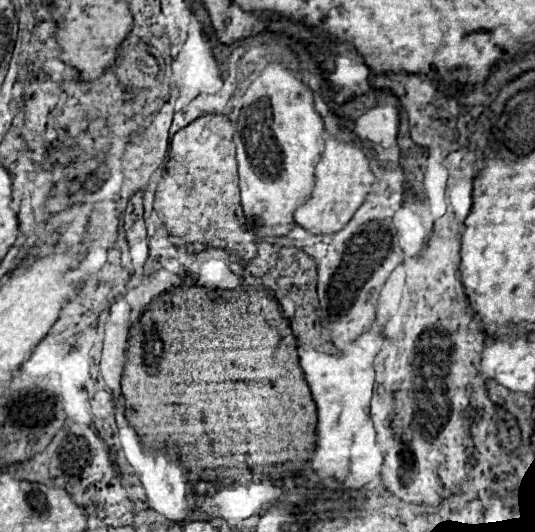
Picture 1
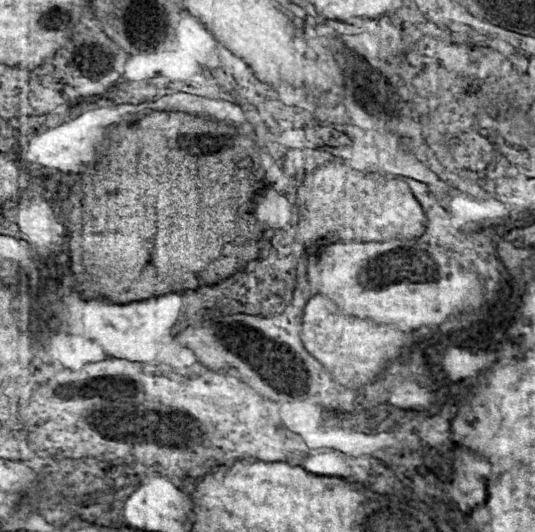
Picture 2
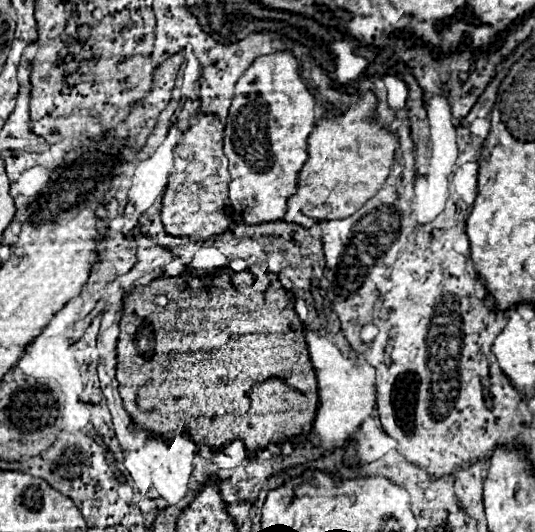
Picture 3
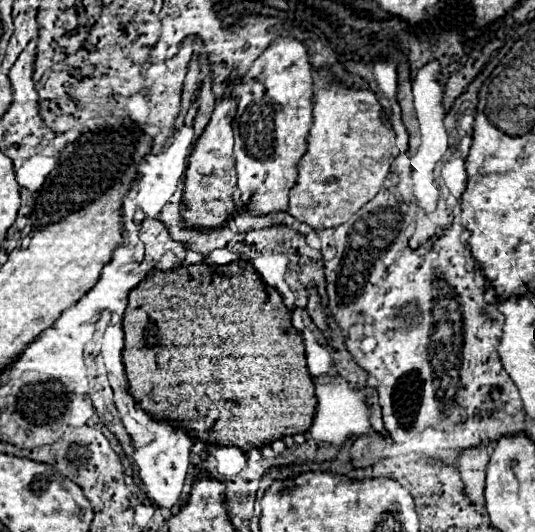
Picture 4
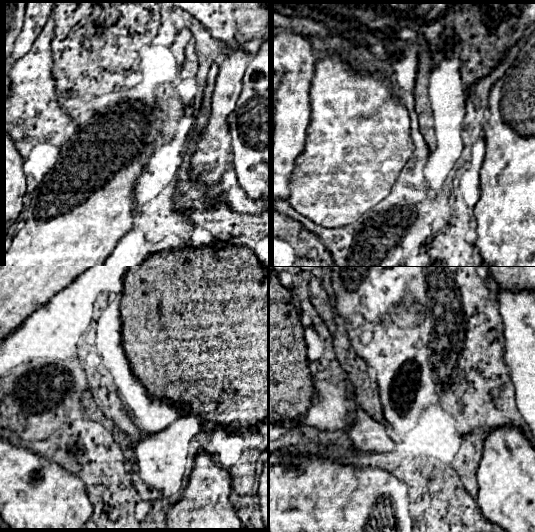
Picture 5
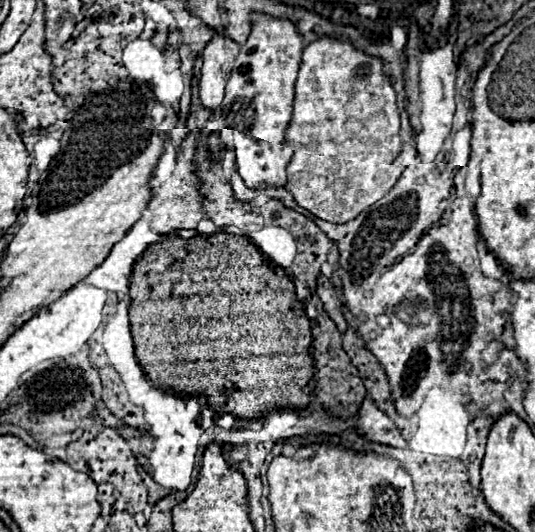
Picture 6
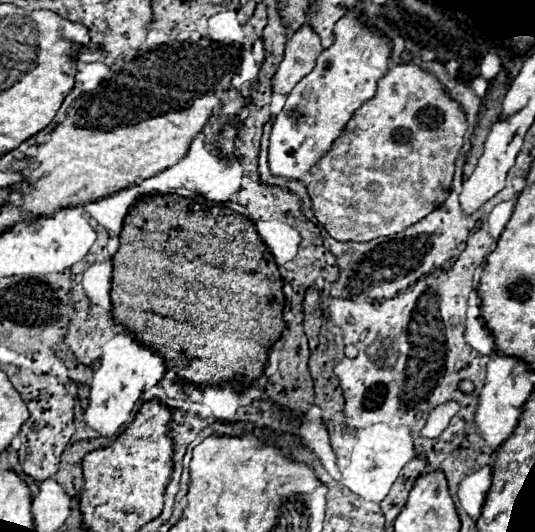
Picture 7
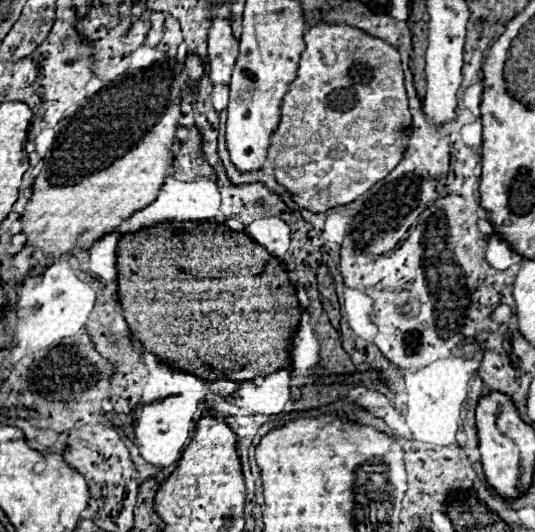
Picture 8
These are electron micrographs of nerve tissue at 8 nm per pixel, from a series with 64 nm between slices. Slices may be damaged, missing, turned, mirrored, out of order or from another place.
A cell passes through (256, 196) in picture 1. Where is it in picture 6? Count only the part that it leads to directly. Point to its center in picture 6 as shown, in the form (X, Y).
(259, 106)

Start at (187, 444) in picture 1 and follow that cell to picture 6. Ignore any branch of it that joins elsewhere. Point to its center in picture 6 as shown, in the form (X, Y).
(244, 343)

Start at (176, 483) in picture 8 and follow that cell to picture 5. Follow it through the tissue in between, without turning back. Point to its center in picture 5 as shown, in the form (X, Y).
(203, 515)

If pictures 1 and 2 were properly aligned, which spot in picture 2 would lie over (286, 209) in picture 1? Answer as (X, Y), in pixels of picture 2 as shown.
(323, 289)

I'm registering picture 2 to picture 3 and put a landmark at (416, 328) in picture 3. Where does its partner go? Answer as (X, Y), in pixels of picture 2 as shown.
(188, 404)

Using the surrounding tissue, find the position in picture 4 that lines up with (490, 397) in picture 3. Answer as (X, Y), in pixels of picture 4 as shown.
(491, 400)

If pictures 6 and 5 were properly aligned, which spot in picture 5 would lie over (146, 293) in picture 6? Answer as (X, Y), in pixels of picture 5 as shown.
(138, 288)

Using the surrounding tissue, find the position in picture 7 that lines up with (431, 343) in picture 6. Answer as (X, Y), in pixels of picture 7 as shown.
(389, 390)

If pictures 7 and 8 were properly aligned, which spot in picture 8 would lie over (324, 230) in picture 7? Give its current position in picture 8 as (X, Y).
(305, 214)

